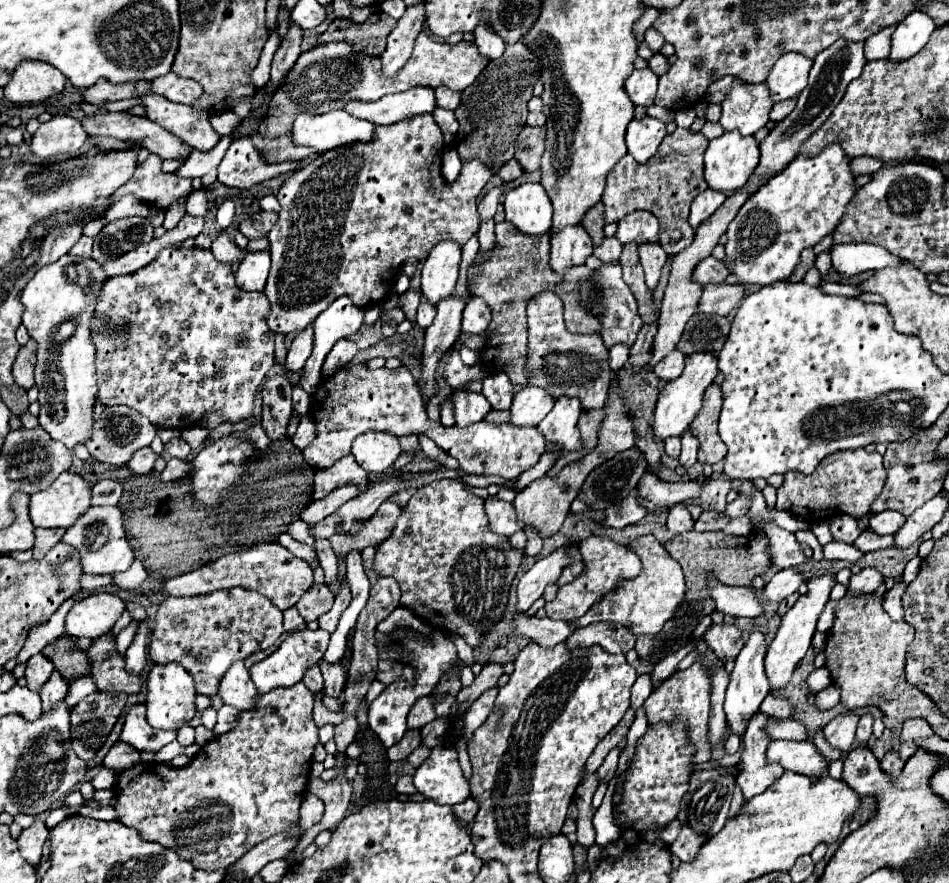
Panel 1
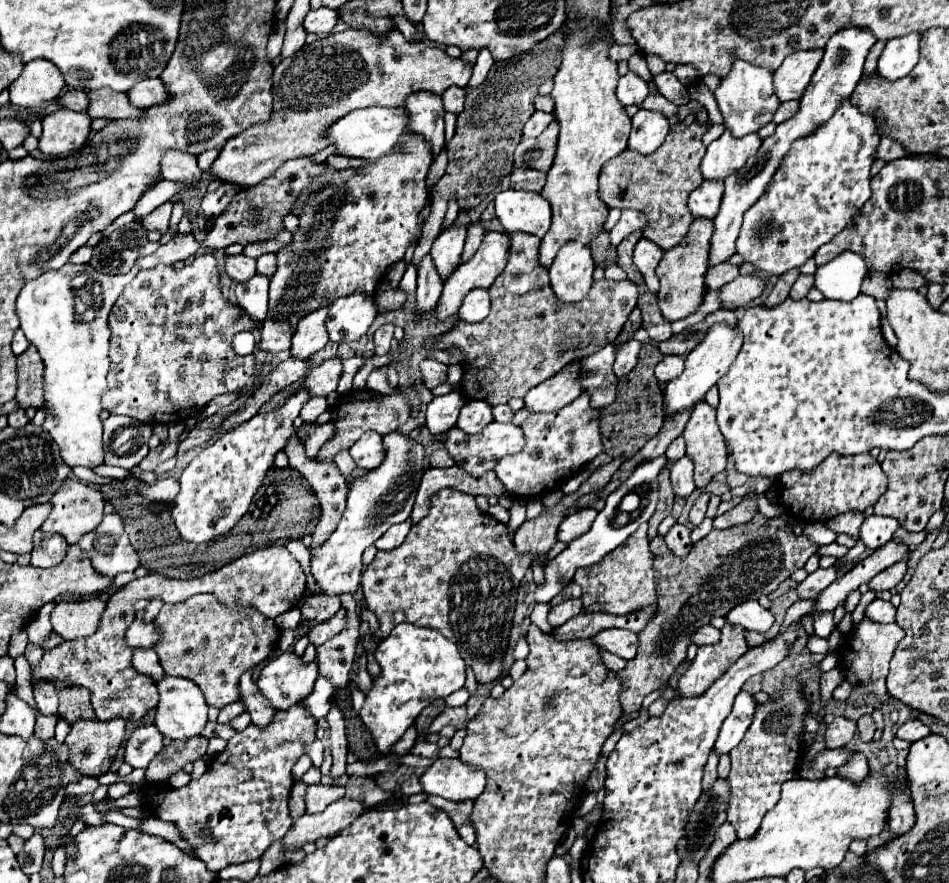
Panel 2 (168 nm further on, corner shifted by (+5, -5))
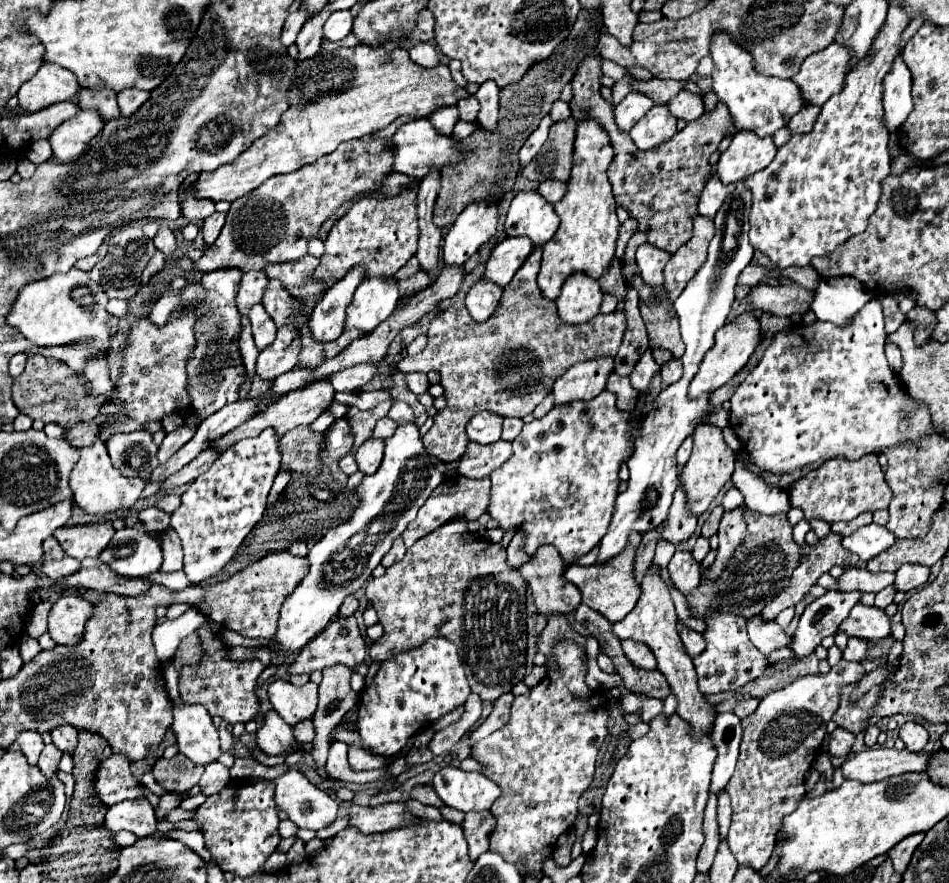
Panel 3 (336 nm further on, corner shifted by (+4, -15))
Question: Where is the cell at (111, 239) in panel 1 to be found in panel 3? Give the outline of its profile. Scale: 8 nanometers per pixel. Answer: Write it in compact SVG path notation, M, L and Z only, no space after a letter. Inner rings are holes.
M129 225L123 229L117 229L109 235L107 239L107 255L89 271L89 277L103 287L103 291L113 299L131 299L135 297L139 285L141 285L141 273L145 269L145 265L149 263L149 259L155 253L155 245L153 239L149 239L141 227L137 225Z

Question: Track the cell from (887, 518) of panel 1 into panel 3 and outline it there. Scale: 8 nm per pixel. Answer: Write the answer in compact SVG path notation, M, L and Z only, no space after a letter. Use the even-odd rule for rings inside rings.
M877 523L865 525L851 533L849 537L843 537L843 547L857 553L861 561L869 561L877 557L879 553L887 551L895 543L895 535L887 527L881 527Z

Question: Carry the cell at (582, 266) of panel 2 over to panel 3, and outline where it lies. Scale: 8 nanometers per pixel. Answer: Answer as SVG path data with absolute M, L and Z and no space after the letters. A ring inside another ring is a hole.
M573 275L563 285L563 291L557 299L559 319L569 325L581 325L591 321L599 313L603 293L599 283L587 279L585 275Z

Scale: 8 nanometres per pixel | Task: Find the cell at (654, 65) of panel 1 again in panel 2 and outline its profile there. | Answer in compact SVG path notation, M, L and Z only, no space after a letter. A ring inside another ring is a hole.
M668 71L658 73L658 75L654 75L652 81L654 81L654 85L658 87L658 91L660 91L668 101L672 101L672 103L676 103L676 105L684 105L684 103L690 101L690 95L688 95L686 87L684 87L672 73L668 73Z

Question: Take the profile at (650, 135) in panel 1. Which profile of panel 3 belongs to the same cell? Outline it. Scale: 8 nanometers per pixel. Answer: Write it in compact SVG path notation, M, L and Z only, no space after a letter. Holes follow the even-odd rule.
M655 105L635 123L629 135L639 149L647 151L671 139L677 133L675 125L677 119L669 113L669 109L665 105Z

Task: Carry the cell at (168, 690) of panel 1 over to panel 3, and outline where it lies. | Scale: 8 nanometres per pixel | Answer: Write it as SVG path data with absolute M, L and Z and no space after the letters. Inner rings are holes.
M167 661L165 663L165 685L167 685L167 693L173 701L173 731L177 735L177 745L179 745L179 751L189 757L193 763L199 763L199 765L209 765L213 761L217 761L217 757L221 755L221 749L219 749L219 731L215 729L215 725L211 723L211 715L207 715L207 709L205 707L199 707L199 705L187 705L179 699L179 691L177 691L177 683L179 683L179 673L173 665L173 661Z

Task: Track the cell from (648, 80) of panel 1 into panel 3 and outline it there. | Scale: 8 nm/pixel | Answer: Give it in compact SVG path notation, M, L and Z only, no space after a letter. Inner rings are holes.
M629 93L619 105L615 105L615 123L623 133L629 133L631 127L653 107L647 95Z

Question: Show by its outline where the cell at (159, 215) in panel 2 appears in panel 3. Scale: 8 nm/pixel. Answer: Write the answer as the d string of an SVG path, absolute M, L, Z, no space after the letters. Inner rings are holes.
M161 227L159 235L153 239L155 241L155 247L165 255L165 257L171 257L171 253L175 251L177 247L177 241L175 241L175 235L169 227Z

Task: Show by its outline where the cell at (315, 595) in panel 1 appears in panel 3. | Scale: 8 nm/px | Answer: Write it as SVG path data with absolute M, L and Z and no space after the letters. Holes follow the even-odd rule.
M355 595L347 597L347 599L343 601L341 609L339 609L339 617L349 617L349 615L353 615L353 613L357 611L357 607L359 607L359 601L357 601L357 597L355 597Z

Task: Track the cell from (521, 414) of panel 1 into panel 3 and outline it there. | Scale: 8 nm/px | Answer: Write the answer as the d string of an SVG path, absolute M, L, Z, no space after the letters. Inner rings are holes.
M609 355L575 363L565 375L561 375L555 381L553 385L555 403L561 405L575 399L587 401L597 397L605 389L607 379L613 373L613 367L615 367L615 359Z

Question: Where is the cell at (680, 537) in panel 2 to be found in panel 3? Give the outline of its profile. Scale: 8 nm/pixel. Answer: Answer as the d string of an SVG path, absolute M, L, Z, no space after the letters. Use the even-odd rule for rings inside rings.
M675 551L667 569L669 569L671 581L679 593L689 595L691 591L695 591L695 587L699 587L701 569L689 551Z

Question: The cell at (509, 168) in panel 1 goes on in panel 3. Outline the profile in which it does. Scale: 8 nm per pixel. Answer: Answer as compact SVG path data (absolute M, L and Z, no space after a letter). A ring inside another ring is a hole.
M543 181L537 189L549 203L557 203L563 199L565 191L567 191L567 183L563 181Z

